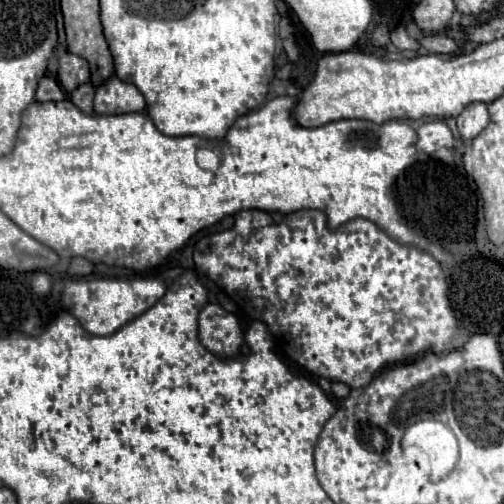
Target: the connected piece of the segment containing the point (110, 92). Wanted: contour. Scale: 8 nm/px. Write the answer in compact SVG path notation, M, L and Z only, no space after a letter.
M112 77L96 89L94 113L96 115L122 115L122 113L140 113L146 109L142 93L128 83L122 83L118 77Z

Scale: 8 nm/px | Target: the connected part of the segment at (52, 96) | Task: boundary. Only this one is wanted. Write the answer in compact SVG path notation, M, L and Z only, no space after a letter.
M42 77L40 83L38 83L36 99L38 99L38 101L64 101L64 99L66 99L66 93L64 93L64 89L58 85L56 79L52 79L52 77Z

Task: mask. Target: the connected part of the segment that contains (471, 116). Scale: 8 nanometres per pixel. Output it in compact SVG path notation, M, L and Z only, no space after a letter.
M470 103L458 117L458 133L462 139L472 139L476 137L488 123L490 123L490 117L488 117L488 105L486 103Z

